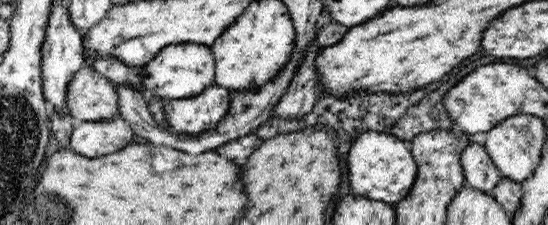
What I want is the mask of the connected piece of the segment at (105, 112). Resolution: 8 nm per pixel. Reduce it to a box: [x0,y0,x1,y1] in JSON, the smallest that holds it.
[65,65,120,122]

